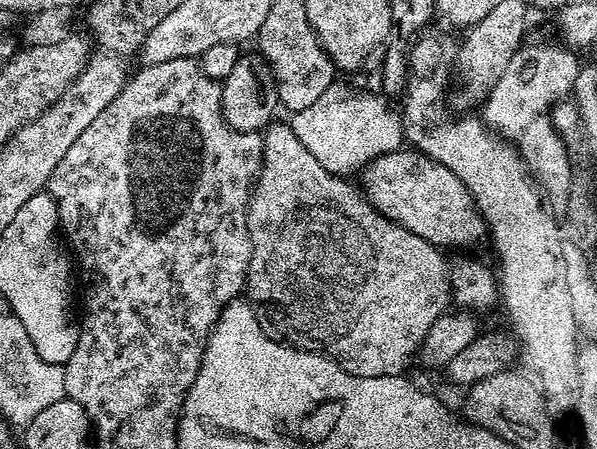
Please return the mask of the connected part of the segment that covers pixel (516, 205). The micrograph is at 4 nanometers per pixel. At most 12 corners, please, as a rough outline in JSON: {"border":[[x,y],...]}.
{"border":[[409,45],[400,128],[472,194],[520,356],[578,403],[563,233],[521,154],[446,109],[458,47]]}

